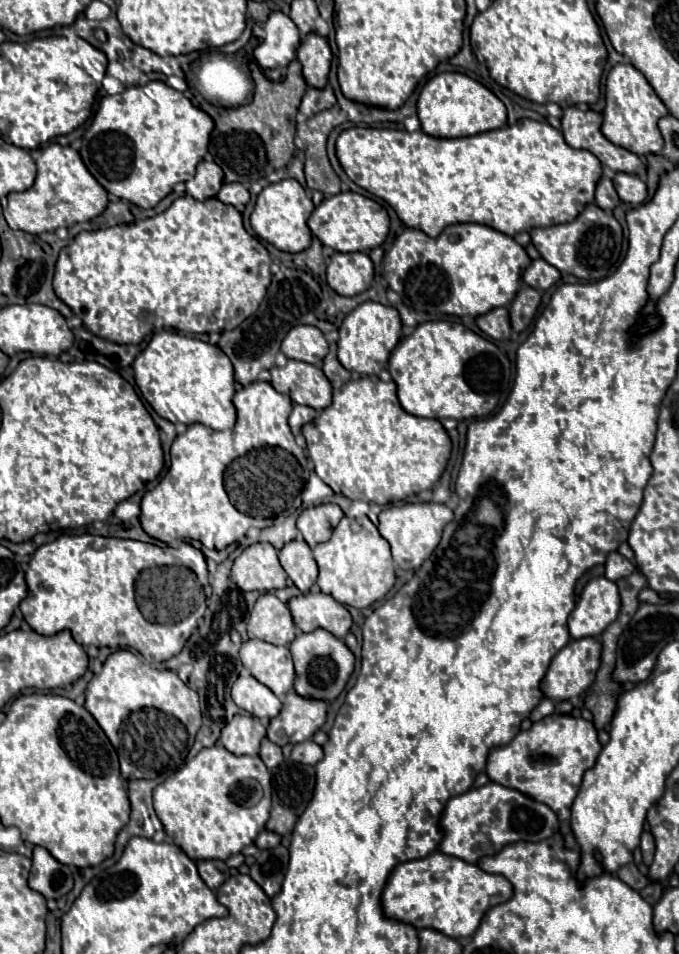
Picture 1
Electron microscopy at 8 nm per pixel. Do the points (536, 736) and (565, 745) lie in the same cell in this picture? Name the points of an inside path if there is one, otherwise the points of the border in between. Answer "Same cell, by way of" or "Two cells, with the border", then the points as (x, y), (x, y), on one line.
Same cell, by way of (551, 736)

